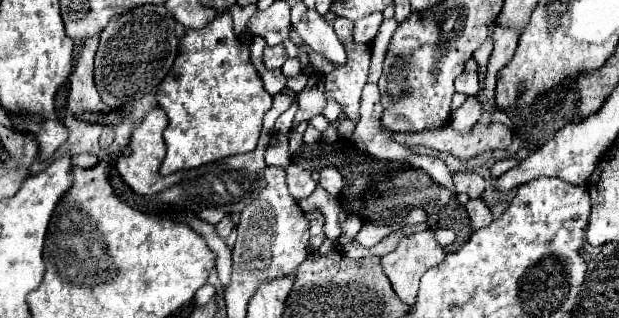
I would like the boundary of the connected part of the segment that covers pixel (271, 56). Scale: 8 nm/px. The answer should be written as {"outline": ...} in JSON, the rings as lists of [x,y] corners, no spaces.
{"outline":[[[279,44],[279,50],[265,50],[263,62],[267,64],[267,68],[281,68],[285,60],[287,60],[287,54],[281,44]]]}

